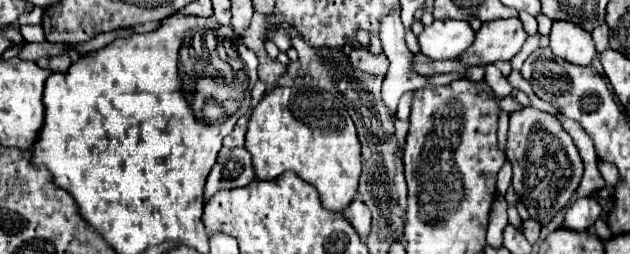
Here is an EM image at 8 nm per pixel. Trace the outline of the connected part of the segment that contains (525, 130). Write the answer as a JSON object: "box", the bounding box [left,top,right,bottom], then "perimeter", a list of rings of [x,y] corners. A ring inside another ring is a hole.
{"box":[506,107,582,225],"perimeter":[[[524,107],[522,111],[510,113],[508,149],[506,155],[514,169],[512,185],[526,205],[532,219],[546,225],[560,209],[564,209],[582,179],[582,159],[572,137],[564,131],[562,123],[546,111]]]}

